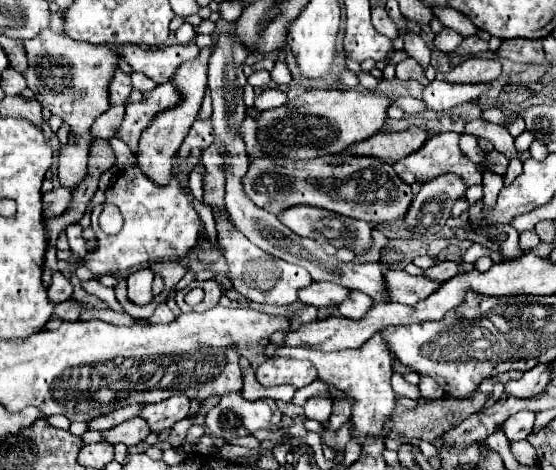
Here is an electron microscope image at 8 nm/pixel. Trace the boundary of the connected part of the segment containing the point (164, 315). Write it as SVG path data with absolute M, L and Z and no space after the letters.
M163 302L158 305L151 317L147 319L148 324L158 324L158 323L169 323L172 322L176 316L169 309L169 307Z

